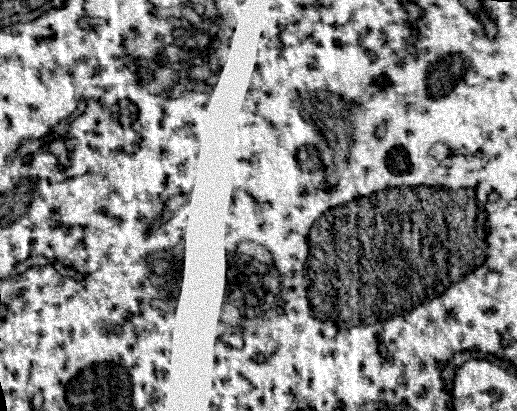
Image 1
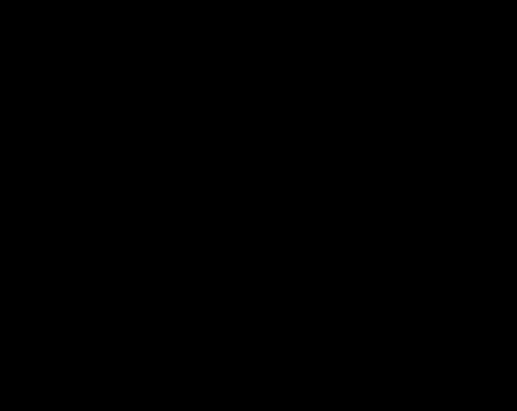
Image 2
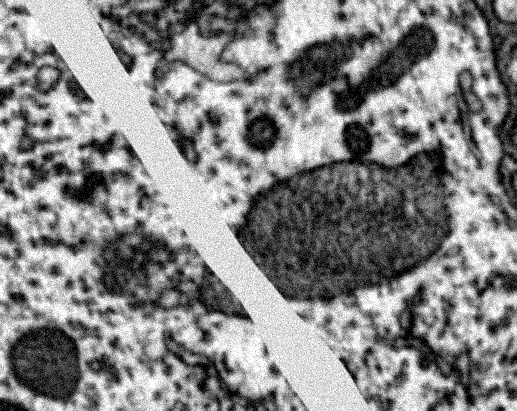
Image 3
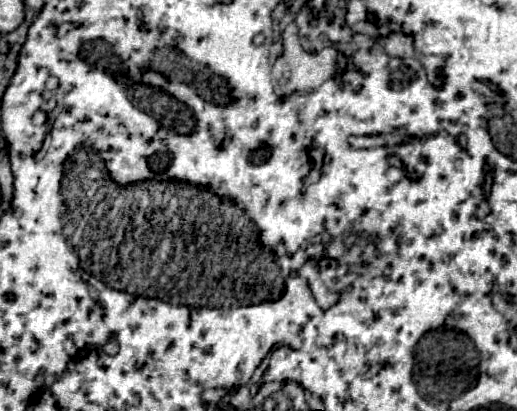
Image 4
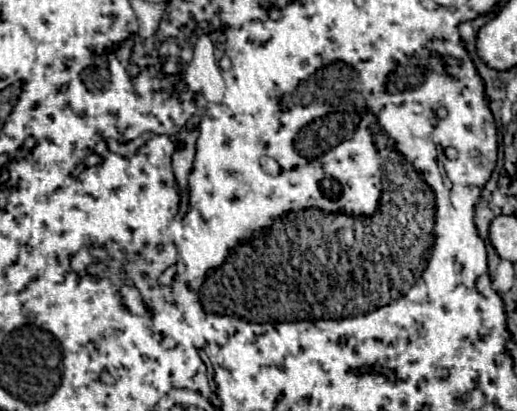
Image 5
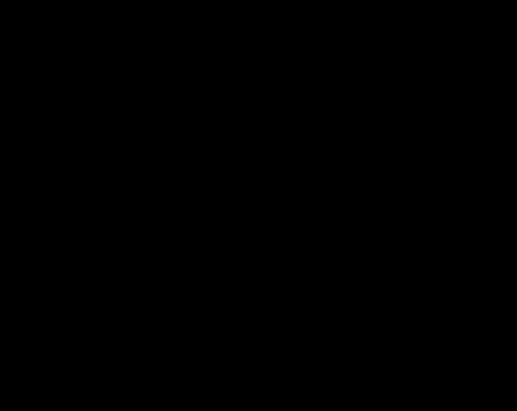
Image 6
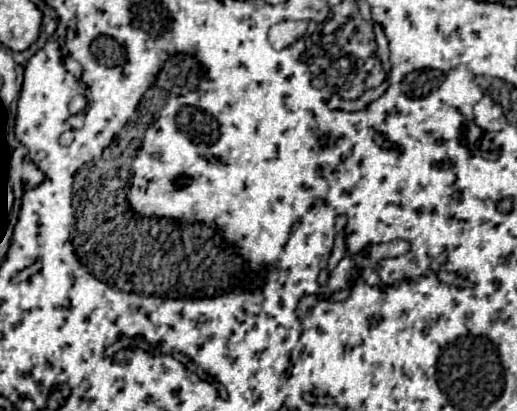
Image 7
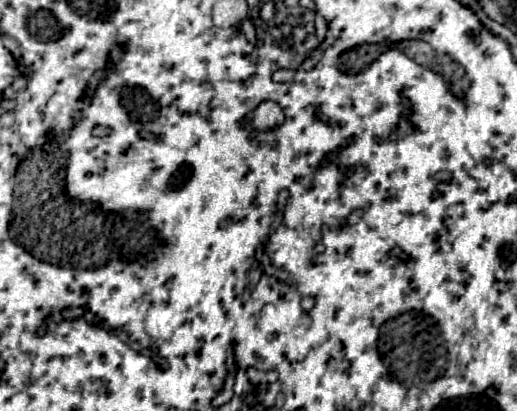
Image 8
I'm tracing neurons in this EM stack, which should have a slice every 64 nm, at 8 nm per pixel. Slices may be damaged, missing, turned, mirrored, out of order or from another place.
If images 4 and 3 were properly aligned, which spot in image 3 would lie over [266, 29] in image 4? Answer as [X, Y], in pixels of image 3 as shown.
[269, 4]

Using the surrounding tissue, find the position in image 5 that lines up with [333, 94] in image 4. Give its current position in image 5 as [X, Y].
[159, 103]

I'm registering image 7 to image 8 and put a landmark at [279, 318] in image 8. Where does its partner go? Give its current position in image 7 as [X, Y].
[335, 341]

